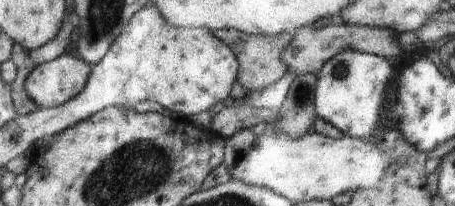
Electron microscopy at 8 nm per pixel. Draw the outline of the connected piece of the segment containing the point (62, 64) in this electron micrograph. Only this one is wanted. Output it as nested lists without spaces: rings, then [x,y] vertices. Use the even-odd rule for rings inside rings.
[[[64,53],[54,60],[37,65],[30,76],[27,76],[23,85],[27,95],[37,106],[52,108],[65,105],[65,102],[78,97],[84,91],[91,76],[91,68],[88,63],[85,63],[83,59],[75,58],[72,53]]]

